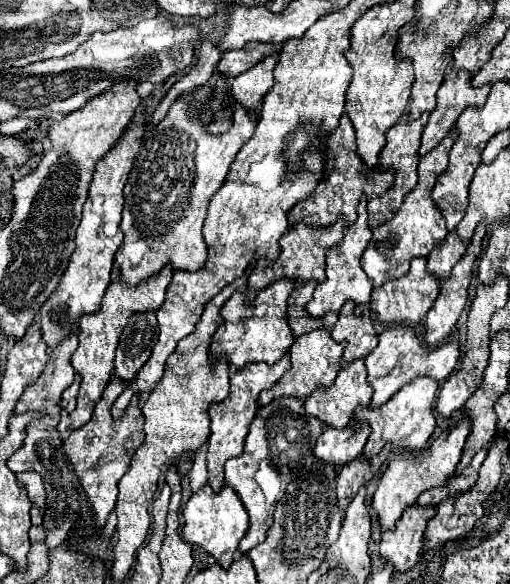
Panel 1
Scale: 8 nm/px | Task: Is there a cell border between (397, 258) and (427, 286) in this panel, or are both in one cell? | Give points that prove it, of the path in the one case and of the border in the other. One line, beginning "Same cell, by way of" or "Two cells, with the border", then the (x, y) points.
Two cells, with the border (374, 287), (384, 286), (387, 282), (407, 274), (413, 258), (425, 257), (427, 259)

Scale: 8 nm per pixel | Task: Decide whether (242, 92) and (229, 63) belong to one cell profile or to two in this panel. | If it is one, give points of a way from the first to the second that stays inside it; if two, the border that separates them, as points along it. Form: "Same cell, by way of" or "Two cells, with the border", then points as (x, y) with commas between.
Two cells, with the border (229, 79), (236, 78), (239, 74), (244, 74), (255, 66), (256, 63), (261, 62), (263, 58), (277, 56)

